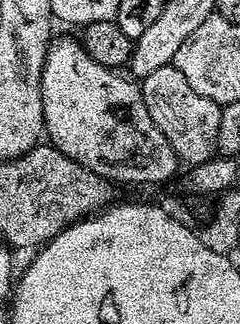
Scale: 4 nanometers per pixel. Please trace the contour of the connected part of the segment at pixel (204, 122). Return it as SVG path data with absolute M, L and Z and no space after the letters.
M173 65L148 73L148 77L140 80L140 86L144 105L148 105L152 121L156 121L160 133L168 137L168 145L172 145L183 164L193 165L215 158L222 112L222 107L216 101L200 97L200 93L196 93L196 89L188 85L184 73L180 73L180 69Z

